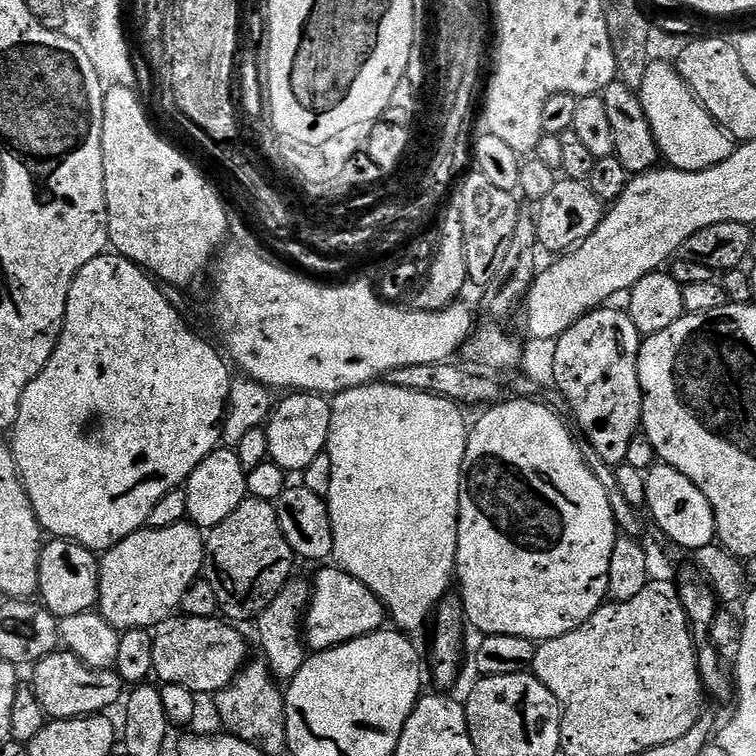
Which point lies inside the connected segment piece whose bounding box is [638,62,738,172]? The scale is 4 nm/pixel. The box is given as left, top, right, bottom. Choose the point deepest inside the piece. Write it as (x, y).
(688, 138)

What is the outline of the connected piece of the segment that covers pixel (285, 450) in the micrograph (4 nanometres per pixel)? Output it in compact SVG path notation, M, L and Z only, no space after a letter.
M299 390L293 391L291 394L285 395L288 396L284 401L277 403L275 407L271 410L271 415L266 421L266 431L268 433L268 454L271 460L271 463L277 464L280 468L283 468L285 473L296 474L303 473L306 466L310 466L310 462L314 462L314 458L318 458L318 454L322 454L326 451L328 446L328 435L330 434L330 414L332 413L331 403L323 395L317 394L315 392L302 392Z

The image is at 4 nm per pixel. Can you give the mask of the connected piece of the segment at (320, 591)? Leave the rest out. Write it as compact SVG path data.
M339 566L331 567L322 569L312 584L312 602L306 613L306 644L313 653L379 632L386 624L384 603L365 584L358 582L358 578Z

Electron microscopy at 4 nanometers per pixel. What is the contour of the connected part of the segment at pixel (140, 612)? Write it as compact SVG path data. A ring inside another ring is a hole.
M191 522L166 526L165 528L149 528L130 534L122 542L99 557L100 565L100 598L98 612L106 622L119 630L130 628L155 629L156 625L167 620L179 609L182 594L190 590L195 580L201 579L204 571L204 542L206 536L201 529Z

